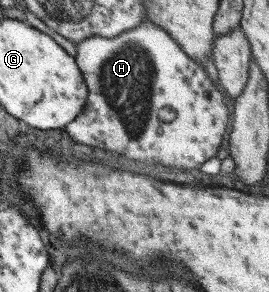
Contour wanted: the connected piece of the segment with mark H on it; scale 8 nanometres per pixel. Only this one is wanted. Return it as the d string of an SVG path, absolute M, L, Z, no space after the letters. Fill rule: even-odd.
M146 17L134 27L134 29L128 29L121 35L116 37L90 37L82 41L82 43L76 45L76 58L78 65L81 66L82 73L85 74L85 81L89 87L89 100L86 104L86 109L82 111L82 114L76 117L76 120L68 124L65 128L74 140L80 141L80 143L86 145L92 145L92 147L100 147L104 150L110 150L116 152L118 155L126 155L126 158L136 159L136 161L151 161L155 160L167 167L176 167L180 169L192 169L192 167L200 167L206 159L215 157L217 149L220 147L222 140L222 134L225 129L228 128L228 120L231 115L230 106L224 99L219 88L213 83L202 66L198 65L196 61L192 61L182 49L176 45L176 41L164 29L160 29L158 25L152 25Z

